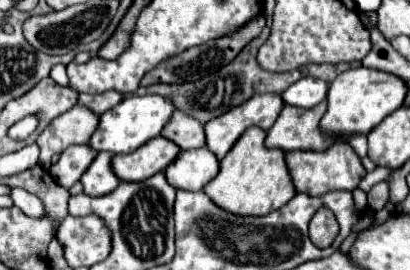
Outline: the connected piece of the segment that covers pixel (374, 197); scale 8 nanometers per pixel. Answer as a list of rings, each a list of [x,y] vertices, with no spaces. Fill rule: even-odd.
[[[384,180],[384,182],[378,182],[378,184],[368,192],[368,204],[374,206],[374,210],[380,210],[380,208],[388,202],[388,192],[390,192],[388,182],[386,182],[386,180]]]

